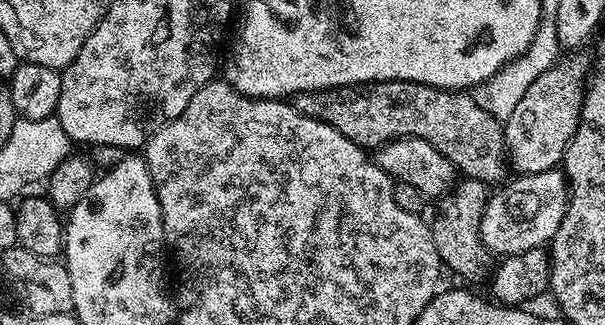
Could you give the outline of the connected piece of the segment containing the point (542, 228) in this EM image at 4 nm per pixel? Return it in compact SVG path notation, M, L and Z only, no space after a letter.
M564 169L517 174L514 179L514 182L506 181L498 194L490 193L485 204L481 239L490 255L508 256L548 247L567 212L569 180Z

